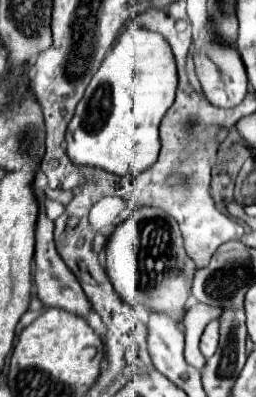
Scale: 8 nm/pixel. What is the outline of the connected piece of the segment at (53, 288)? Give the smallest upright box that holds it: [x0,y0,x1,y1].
[33,189,91,315]

